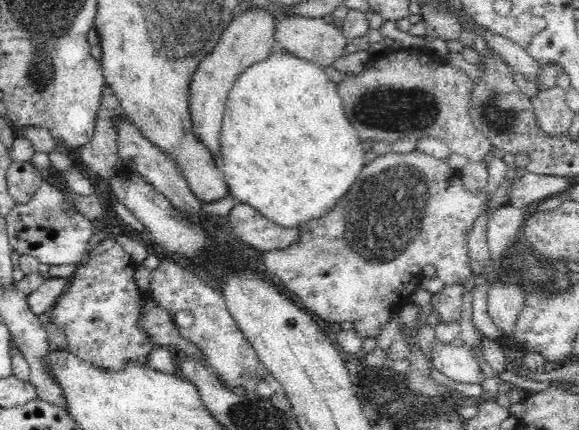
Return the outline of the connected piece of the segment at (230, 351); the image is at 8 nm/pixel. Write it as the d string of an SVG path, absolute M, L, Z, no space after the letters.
M165 259L159 263L159 267L150 271L150 288L149 294L146 297L151 298L161 309L166 309L171 313L176 313L179 310L191 311L194 322L190 327L181 329L177 326L178 332L181 337L184 337L187 341L190 341L194 346L201 351L201 355L204 355L204 363L213 367L217 377L228 388L241 387L245 389L248 394L260 396L263 399L269 399L271 395L275 395L277 391L281 390L281 384L269 374L266 367L261 363L261 360L257 357L253 346L245 339L243 332L238 328L233 316L229 313L226 306L224 297L217 293L215 289L212 289L209 284L201 281L198 276L195 276L191 271L177 265L175 261L171 259Z

